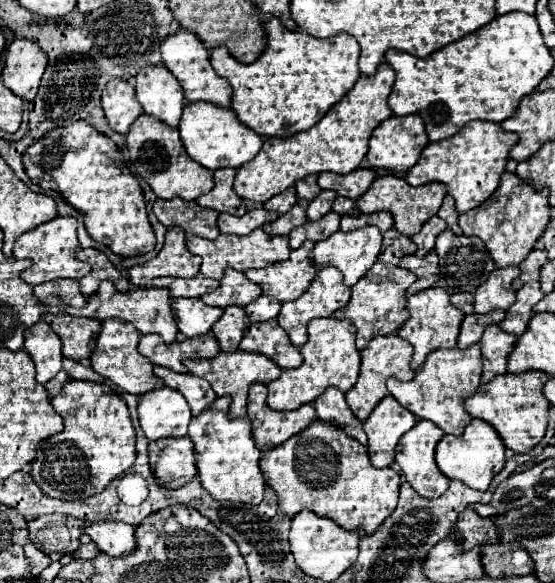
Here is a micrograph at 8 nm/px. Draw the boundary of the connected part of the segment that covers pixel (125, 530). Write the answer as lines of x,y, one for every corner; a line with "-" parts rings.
93,522
85,532
109,556
127,556
137,548
135,526
123,522

